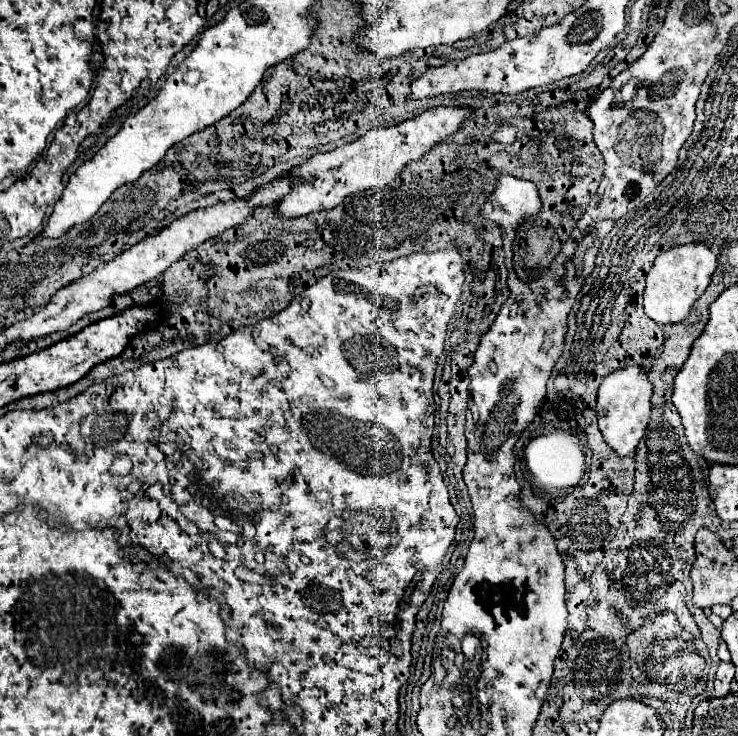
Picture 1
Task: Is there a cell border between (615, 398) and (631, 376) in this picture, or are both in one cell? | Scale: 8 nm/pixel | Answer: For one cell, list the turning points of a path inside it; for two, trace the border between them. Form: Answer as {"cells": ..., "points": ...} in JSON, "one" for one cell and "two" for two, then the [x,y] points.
{"cells":"one","points":[[615,396]]}

